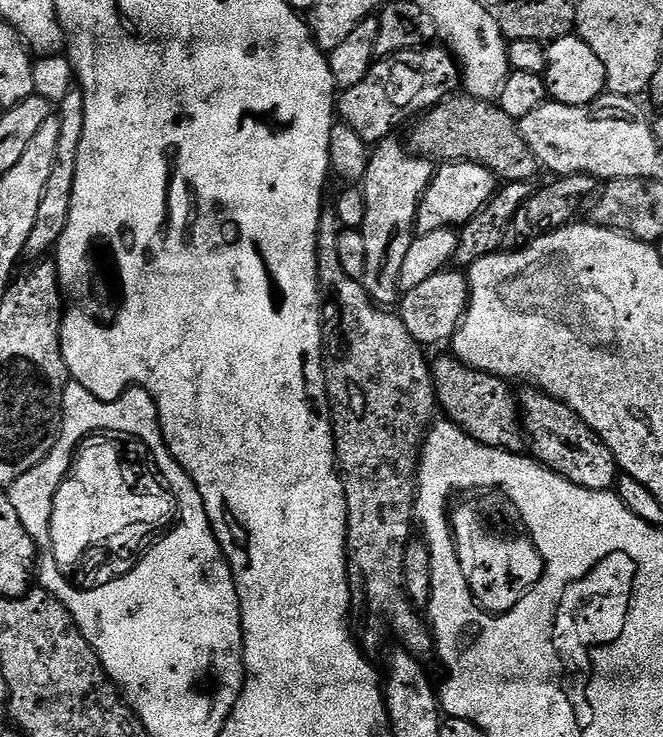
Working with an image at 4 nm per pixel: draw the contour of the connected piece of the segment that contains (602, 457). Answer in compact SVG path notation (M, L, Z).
M531 386L519 393L518 409L522 427L530 437L530 452L545 468L557 472L562 478L574 482L574 486L582 486L586 490L609 491L616 483L618 469L612 452L602 442L602 438L570 406L561 400L555 400L550 394L541 392Z

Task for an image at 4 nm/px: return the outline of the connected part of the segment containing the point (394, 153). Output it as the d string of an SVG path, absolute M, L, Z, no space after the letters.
M389 138L375 145L362 181L366 198L366 218L362 229L366 238L366 274L362 283L370 298L381 306L395 305L401 299L402 262L414 239L416 210L424 191L430 186L434 171L433 161L410 154L401 141L400 144L396 138Z

